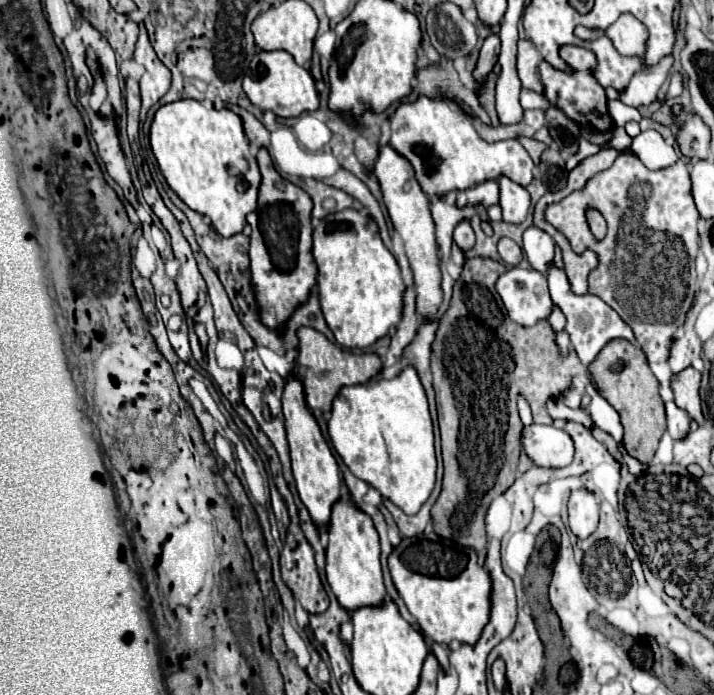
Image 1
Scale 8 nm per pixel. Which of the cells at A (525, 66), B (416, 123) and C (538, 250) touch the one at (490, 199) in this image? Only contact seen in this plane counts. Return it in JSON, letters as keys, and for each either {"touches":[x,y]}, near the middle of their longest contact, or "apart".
{"A":"apart","B":{"touches":[477,184]},"C":"apart"}

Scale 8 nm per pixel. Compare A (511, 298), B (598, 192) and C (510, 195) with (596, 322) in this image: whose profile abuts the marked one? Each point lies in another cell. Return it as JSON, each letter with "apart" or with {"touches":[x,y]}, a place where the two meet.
{"A":{"touches":[547,289]},"B":{"touches":[617,313]},"C":"apart"}

